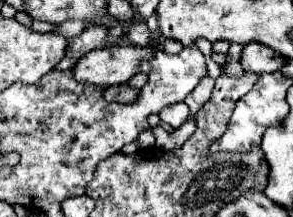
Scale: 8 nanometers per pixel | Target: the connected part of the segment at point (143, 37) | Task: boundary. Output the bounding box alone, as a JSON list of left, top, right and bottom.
[129,23,151,45]

